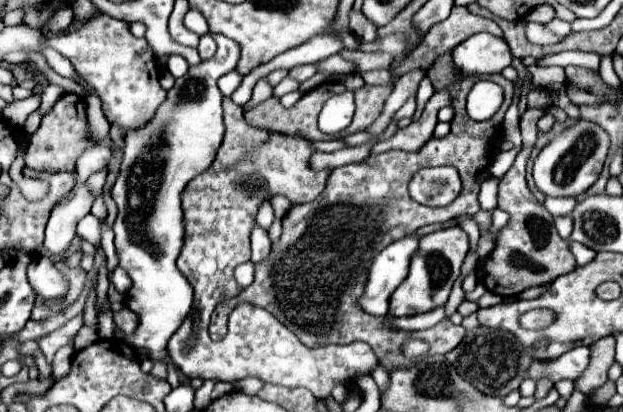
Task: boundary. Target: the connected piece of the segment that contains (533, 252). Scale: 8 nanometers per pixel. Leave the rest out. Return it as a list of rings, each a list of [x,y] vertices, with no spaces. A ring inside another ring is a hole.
[[[526,109],[526,113],[522,115],[520,129],[522,129],[522,139],[526,147],[520,149],[512,167],[498,181],[498,207],[510,215],[510,223],[506,225],[504,231],[500,231],[496,249],[490,253],[490,257],[484,263],[484,285],[486,289],[490,289],[492,293],[500,297],[514,297],[514,295],[520,295],[524,289],[548,285],[556,277],[570,273],[576,267],[576,259],[570,253],[568,243],[560,239],[560,235],[554,229],[552,215],[548,215],[544,205],[534,199],[524,179],[526,163],[538,137],[536,121],[542,115],[544,115],[544,109]]]

